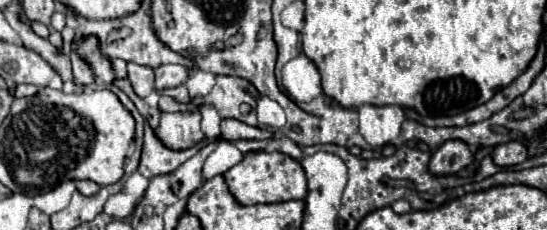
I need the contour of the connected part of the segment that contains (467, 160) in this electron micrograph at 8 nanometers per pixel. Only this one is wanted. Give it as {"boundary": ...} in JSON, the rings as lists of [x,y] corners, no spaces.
{"boundary":[[[446,141],[430,159],[430,171],[434,175],[452,175],[474,161],[472,149],[462,141]]]}

